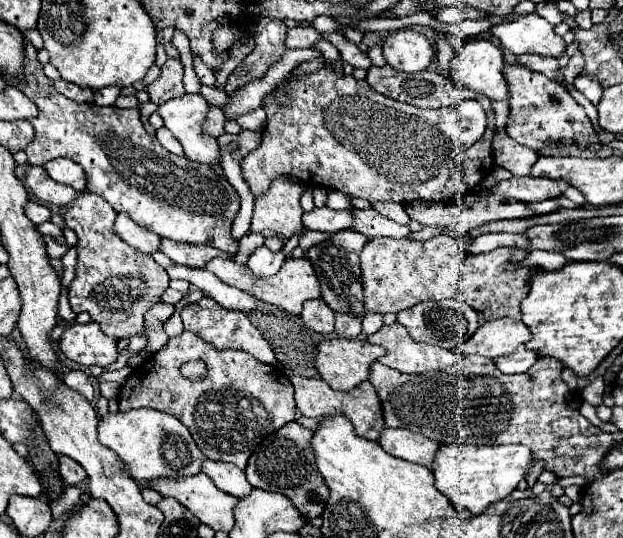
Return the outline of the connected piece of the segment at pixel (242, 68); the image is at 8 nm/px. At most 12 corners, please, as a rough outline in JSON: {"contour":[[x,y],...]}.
{"contour":[[259,19],[255,49],[229,75],[223,91],[265,77],[285,47],[287,25]]}

